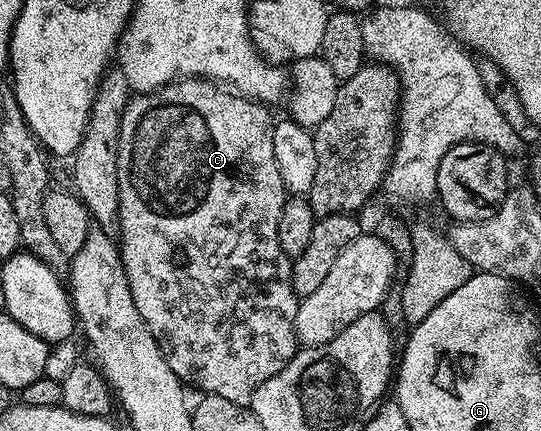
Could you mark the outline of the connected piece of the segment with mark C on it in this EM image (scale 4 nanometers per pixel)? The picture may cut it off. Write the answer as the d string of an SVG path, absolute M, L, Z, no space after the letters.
M189 77L181 80L179 84L175 86L175 89L176 97L160 97L164 95L133 96L131 100L129 100L128 106L124 109L124 114L122 115L120 142L118 143L118 151L116 152L118 199L120 200L120 212L118 214L118 230L120 229L120 237L118 236L120 258L124 264L126 279L130 283L130 295L134 299L134 307L138 307L138 315L142 315L142 319L150 327L150 331L154 335L154 339L158 343L158 347L162 351L166 363L170 363L170 371L174 371L174 375L180 378L181 382L187 383L189 386L191 386L190 384L197 385L197 387L201 389L199 391L201 394L207 395L213 393L214 395L222 395L222 399L230 399L234 403L247 406L249 402L251 402L254 391L258 391L258 387L262 387L262 383L266 383L266 379L278 375L278 371L282 371L282 367L286 367L286 363L290 363L292 356L298 352L298 342L296 340L296 316L298 315L300 301L292 286L292 261L284 254L282 247L278 243L278 215L282 215L282 207L286 200L286 190L282 183L282 175L278 175L278 163L274 159L274 135L272 134L274 117L271 117L271 115L268 114L269 106L267 104L251 100L247 97L241 97L232 91L221 91L215 84L213 84L213 82L207 79Z

